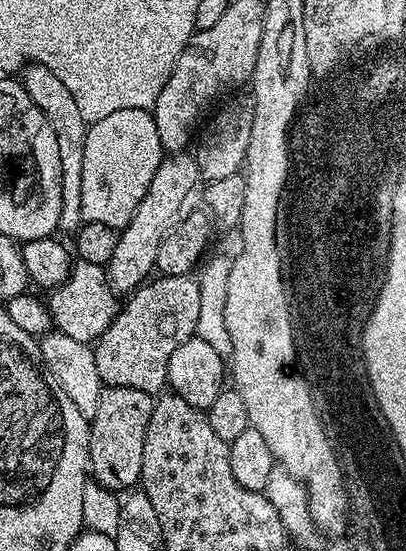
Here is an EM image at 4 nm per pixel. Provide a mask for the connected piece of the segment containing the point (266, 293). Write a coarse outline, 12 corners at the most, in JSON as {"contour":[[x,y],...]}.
{"contour":[[301,41],[253,72],[241,251],[227,278],[231,386],[312,513],[343,521],[340,479],[290,372],[273,254]]}

